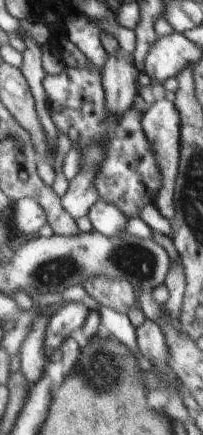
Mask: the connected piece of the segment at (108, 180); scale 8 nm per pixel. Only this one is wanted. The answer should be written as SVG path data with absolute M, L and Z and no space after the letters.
M91 62L85 69L66 66L59 74L46 75L42 85L47 94L46 107L51 111L51 119L55 127L73 141L72 145L75 145L79 151L83 152L83 149L87 149L93 143L103 143L105 159L103 159L103 163L101 163L101 167L95 175L95 189L99 193L99 200L119 207L127 218L132 217L132 215L127 215L127 201L131 201L131 207L140 208L145 203L153 201L149 199L147 193L149 193L149 189L159 189L161 187L161 172L157 167L157 161L155 161L155 152L151 151L151 143L147 141L147 136L142 128L140 122L142 115L133 106L129 107L129 111L125 111L121 117L115 117L115 115L107 113L102 86L102 73L99 73L99 69Z

